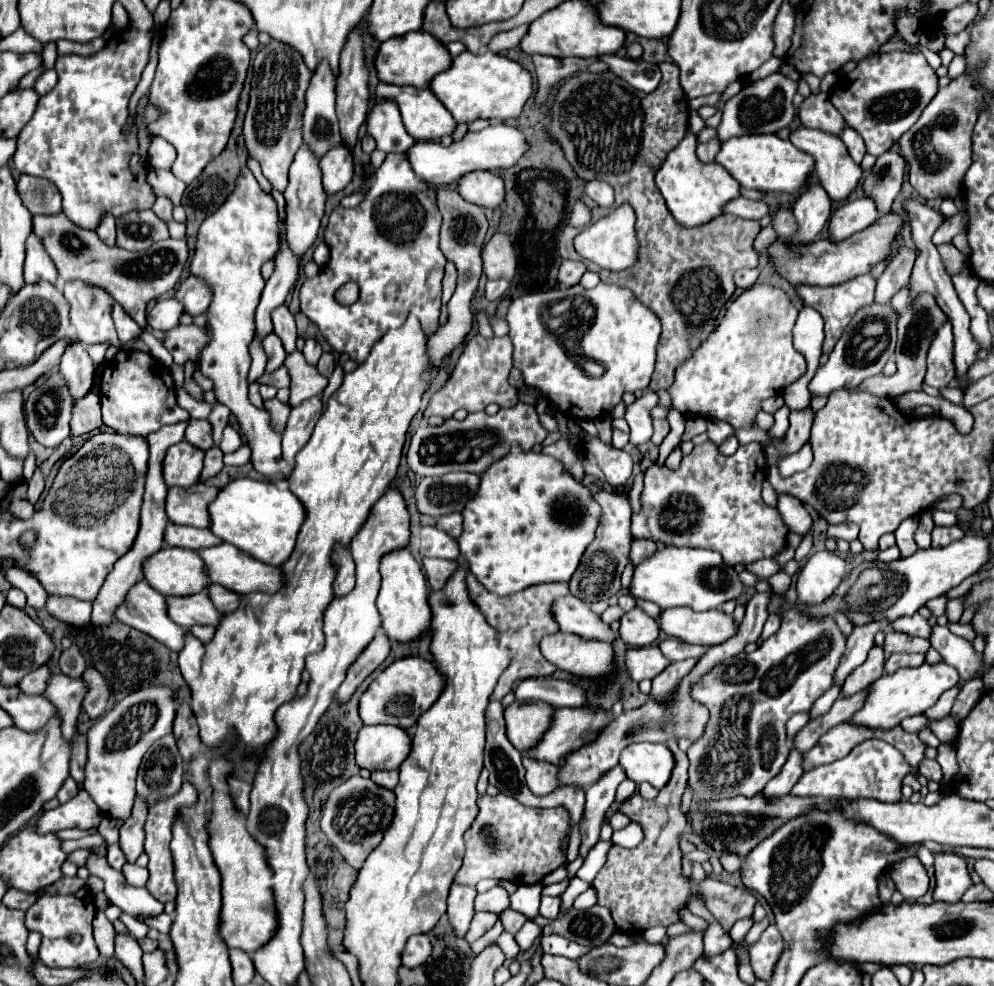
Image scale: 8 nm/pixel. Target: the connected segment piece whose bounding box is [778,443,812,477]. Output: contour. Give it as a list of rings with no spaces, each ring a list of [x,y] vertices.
[[[806,443],[796,455],[790,455],[788,459],[784,459],[784,461],[778,465],[778,471],[780,471],[782,477],[790,477],[790,475],[794,475],[794,473],[798,473],[798,471],[804,471],[810,463],[812,463],[812,451],[810,451],[810,447],[808,447],[808,443]]]

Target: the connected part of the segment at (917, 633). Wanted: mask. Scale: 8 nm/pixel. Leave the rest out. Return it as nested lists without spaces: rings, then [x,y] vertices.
[[[916,613],[910,619],[906,619],[906,617],[896,619],[892,623],[892,629],[900,631],[900,633],[906,633],[906,635],[912,635],[912,637],[928,637],[930,625],[928,625],[928,621],[920,613]]]

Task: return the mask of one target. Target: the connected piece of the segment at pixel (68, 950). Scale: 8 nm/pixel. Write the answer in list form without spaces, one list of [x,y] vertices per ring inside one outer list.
[[[86,887],[68,895],[42,895],[26,911],[28,931],[38,931],[42,935],[40,959],[48,967],[80,967],[84,963],[98,959],[98,949],[92,937],[92,919],[96,915],[94,893]]]

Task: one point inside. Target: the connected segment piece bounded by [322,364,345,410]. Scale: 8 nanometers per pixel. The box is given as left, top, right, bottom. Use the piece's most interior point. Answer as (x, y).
(335, 380)

